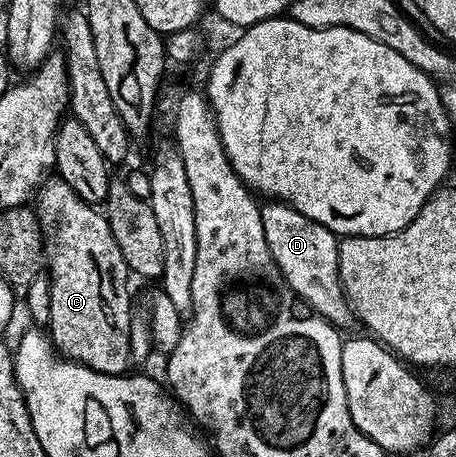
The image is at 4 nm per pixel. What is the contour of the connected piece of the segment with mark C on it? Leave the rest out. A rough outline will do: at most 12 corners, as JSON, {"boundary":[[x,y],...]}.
{"boundary":[[60,177],[35,196],[48,334],[104,375],[131,367],[131,272]]}

